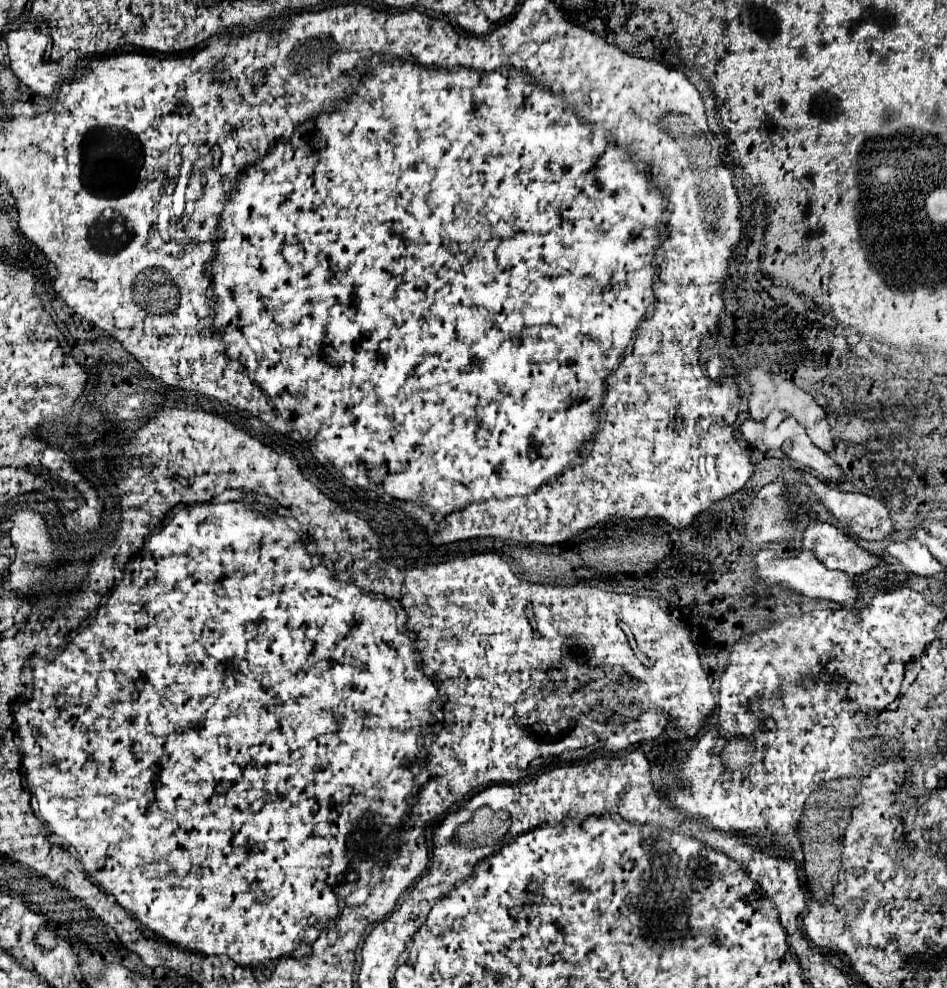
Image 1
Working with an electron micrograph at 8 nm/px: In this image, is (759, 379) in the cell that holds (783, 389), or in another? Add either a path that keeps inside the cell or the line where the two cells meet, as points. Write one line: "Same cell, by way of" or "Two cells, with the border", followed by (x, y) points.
Same cell, by way of (770, 394)

